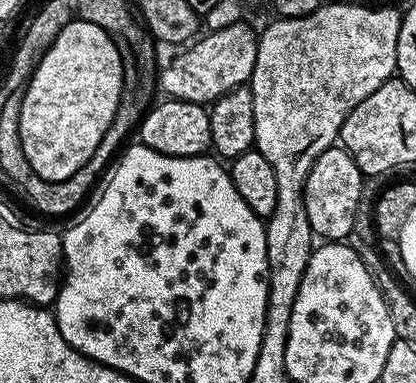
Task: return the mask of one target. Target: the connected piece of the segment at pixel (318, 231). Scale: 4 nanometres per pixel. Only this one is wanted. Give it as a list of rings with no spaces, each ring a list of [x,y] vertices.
[[[340,145],[328,147],[311,165],[303,189],[303,205],[307,209],[307,221],[311,221],[314,236],[325,241],[345,241],[354,234],[357,223],[357,206],[361,203],[363,176],[359,165]]]

